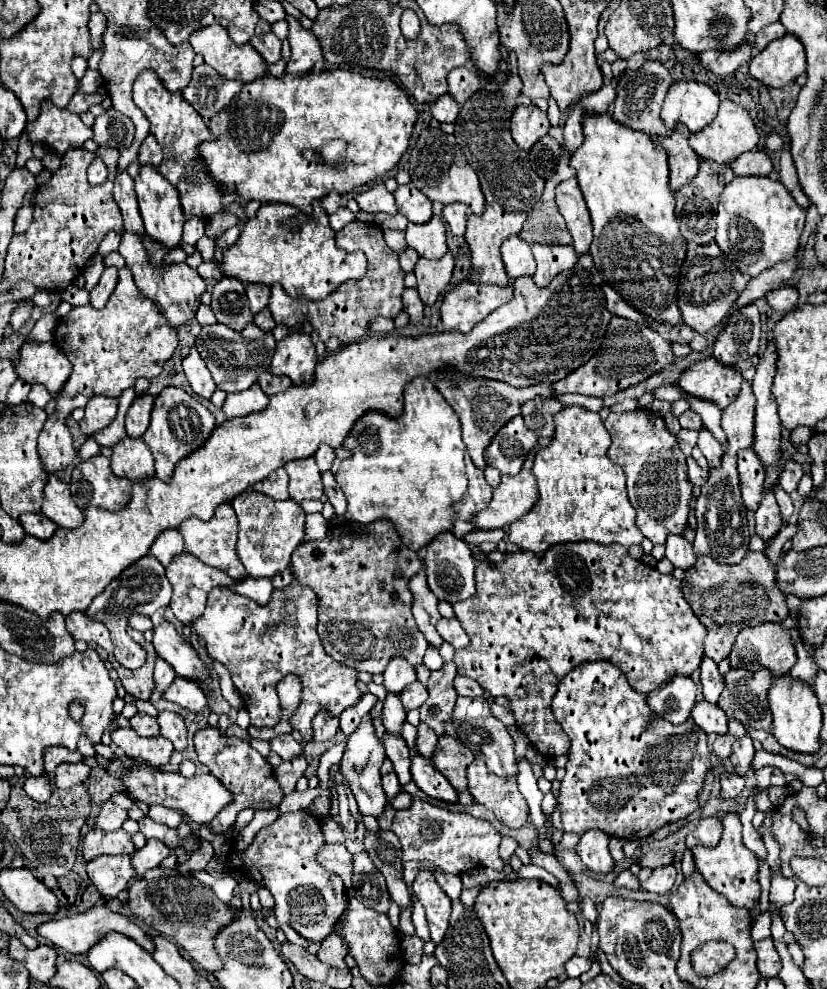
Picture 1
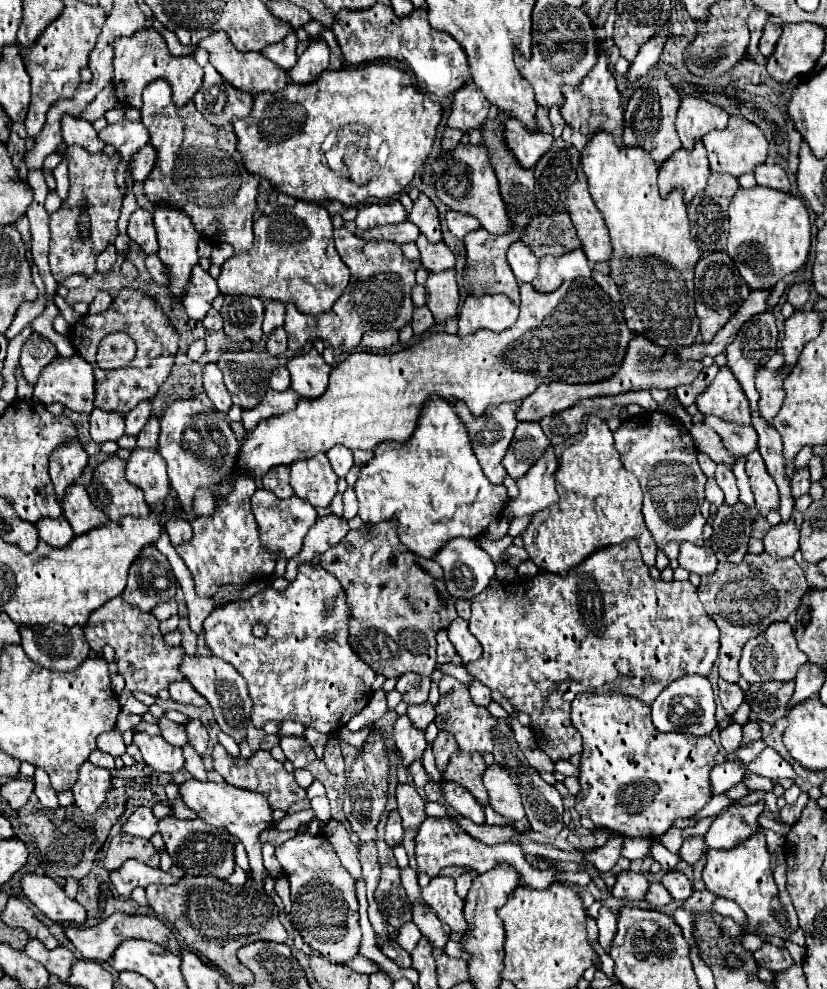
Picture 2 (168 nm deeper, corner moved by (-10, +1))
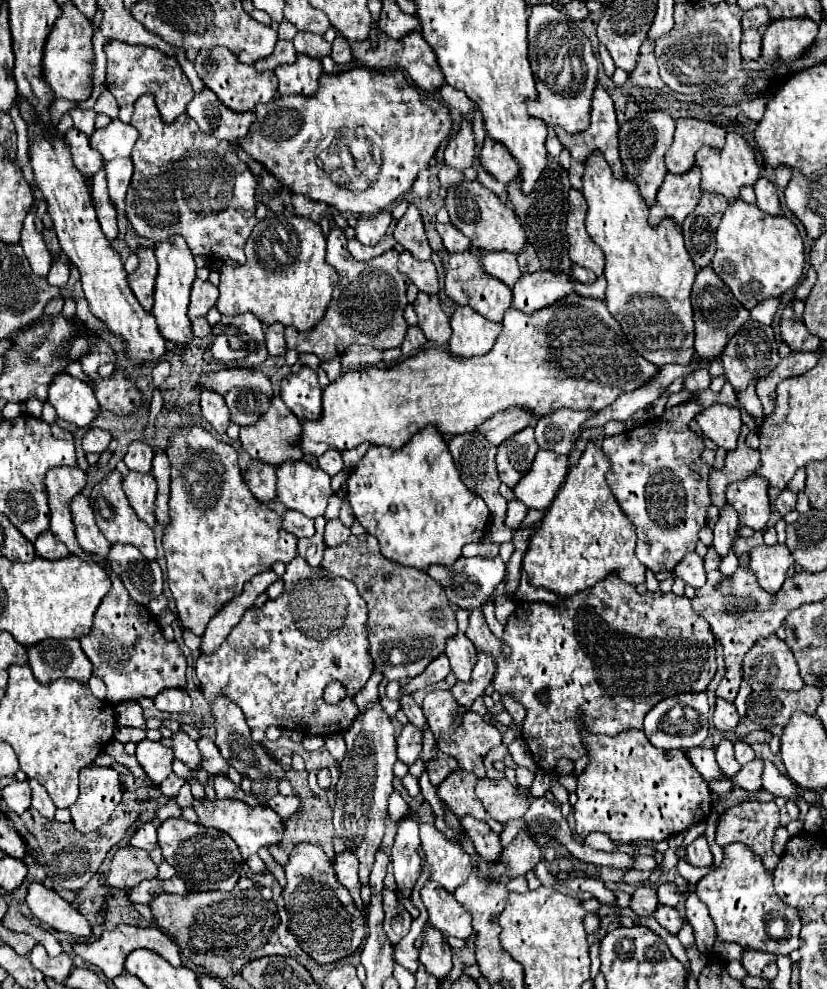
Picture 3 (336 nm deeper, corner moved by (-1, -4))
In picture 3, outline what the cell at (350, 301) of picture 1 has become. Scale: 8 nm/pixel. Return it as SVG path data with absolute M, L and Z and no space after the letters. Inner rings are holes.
M332 229L328 235L326 261L338 271L336 291L324 319L310 333L302 333L294 327L286 327L286 343L298 353L314 353L320 361L328 361L342 355L350 345L368 345L378 351L400 347L406 335L406 321L402 317L406 307L406 289L410 281L398 273L398 253L386 251L372 261L356 261L348 251L348 241L342 229Z

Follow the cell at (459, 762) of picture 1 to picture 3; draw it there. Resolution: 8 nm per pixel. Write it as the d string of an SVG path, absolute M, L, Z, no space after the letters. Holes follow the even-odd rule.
M458 769L458 773L452 773L442 781L438 787L438 797L440 801L458 817L474 817L478 821L486 819L486 809L482 809L482 803L478 801L474 787L476 787L478 777L474 773L466 773L464 769Z

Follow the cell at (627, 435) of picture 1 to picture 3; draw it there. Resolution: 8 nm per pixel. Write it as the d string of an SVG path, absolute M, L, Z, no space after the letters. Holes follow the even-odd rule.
M696 401L670 407L662 417L606 437L602 443L610 459L608 487L636 529L636 557L652 573L672 571L686 553L696 549L698 531L706 525L706 511L712 505L708 491L712 467L702 461L704 439L690 429L690 421L702 409Z

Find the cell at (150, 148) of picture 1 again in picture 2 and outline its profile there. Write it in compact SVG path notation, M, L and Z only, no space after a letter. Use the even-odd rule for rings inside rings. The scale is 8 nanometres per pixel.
M147 144L145 148L141 148L133 160L133 178L135 182L141 182L149 176L151 168L155 166L155 160L157 160L157 152L153 150L151 144Z

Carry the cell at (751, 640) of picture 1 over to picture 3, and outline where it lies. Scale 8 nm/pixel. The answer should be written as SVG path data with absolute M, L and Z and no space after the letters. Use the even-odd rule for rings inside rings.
M770 635L756 641L756 645L744 657L742 673L744 679L752 685L752 691L800 691L804 687L794 655L788 645L778 639L778 635Z

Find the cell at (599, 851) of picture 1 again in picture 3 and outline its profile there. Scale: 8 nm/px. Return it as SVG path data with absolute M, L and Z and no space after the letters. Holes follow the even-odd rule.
M644 885L642 889L638 889L634 895L632 895L632 903L630 903L632 911L638 913L640 917L646 917L646 915L654 915L654 911L658 909L658 897L656 897L656 889Z

